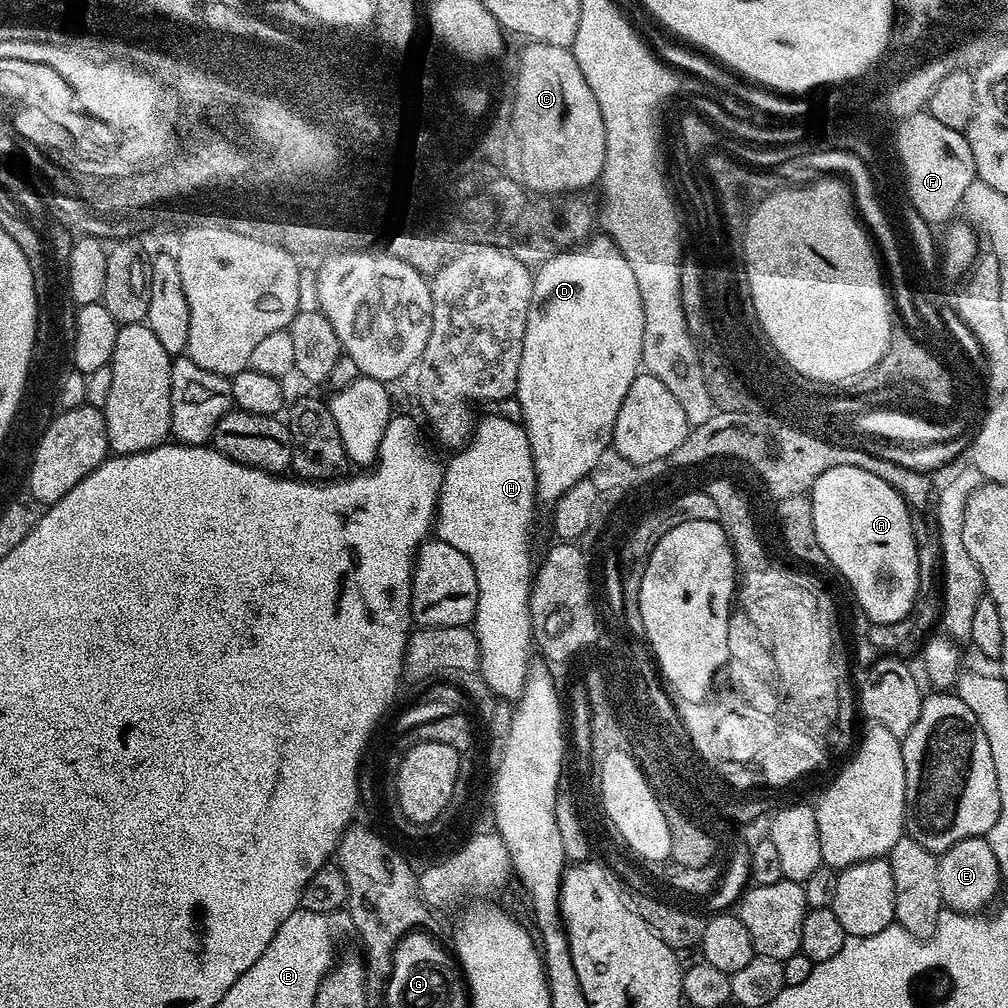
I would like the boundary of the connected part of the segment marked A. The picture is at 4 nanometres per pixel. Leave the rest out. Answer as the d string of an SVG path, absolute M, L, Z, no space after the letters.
M838 465L830 470L824 471L822 475L813 482L811 488L812 512L813 512L813 530L817 536L818 546L825 552L829 565L832 568L836 567L835 575L848 586L852 591L852 596L856 599L856 604L869 616L869 621L872 624L897 624L902 622L908 616L911 616L917 603L918 597L921 595L920 587L920 563L918 562L918 550L916 549L916 539L912 533L912 522L914 519L913 513L910 514L910 505L904 500L898 492L894 491L891 486L887 485L883 480L875 477L873 474L868 474L865 470L860 470L852 465Z

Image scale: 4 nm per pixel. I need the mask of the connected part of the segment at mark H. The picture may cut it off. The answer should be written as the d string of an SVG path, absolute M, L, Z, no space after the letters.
M484 416L475 421L472 438L455 453L449 464L443 465L444 477L440 497L436 503L434 521L435 539L454 546L470 558L474 566L474 578L478 578L478 606L474 631L478 638L479 674L499 699L514 702L519 699L528 676L530 650L533 651L532 619L530 618L530 594L534 560L528 549L528 535L532 532L532 515L538 509L536 475L532 465L532 447L528 434L519 423L504 416Z

